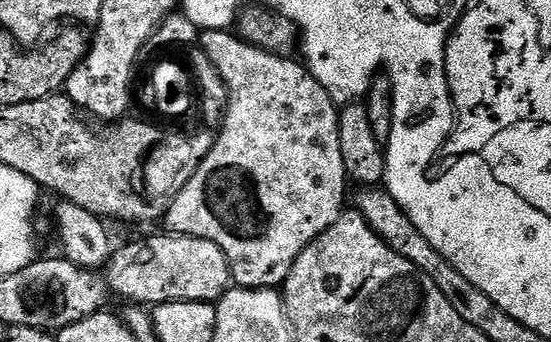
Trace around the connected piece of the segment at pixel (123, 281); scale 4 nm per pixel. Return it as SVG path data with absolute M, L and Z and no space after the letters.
M165 234L166 236L150 236L147 240L134 240L122 249L115 251L112 256L114 277L110 284L118 296L124 296L138 306L153 306L172 302L173 300L205 300L217 302L222 299L232 284L230 263L226 260L224 250L216 246L216 242L208 242L204 238L195 236L180 236Z

